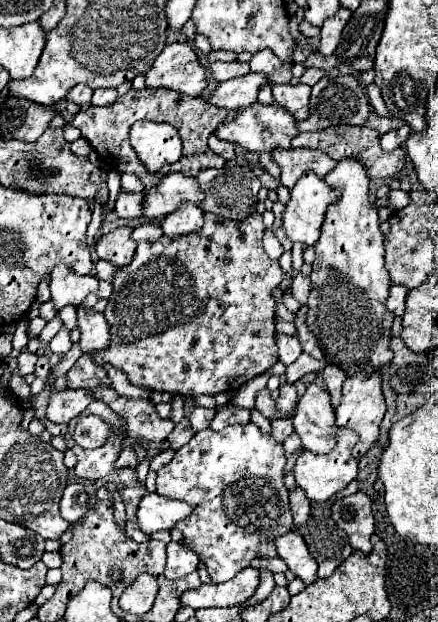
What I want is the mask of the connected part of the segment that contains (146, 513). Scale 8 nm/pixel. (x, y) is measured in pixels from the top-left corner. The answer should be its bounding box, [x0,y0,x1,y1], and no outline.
[138,493,192,533]

